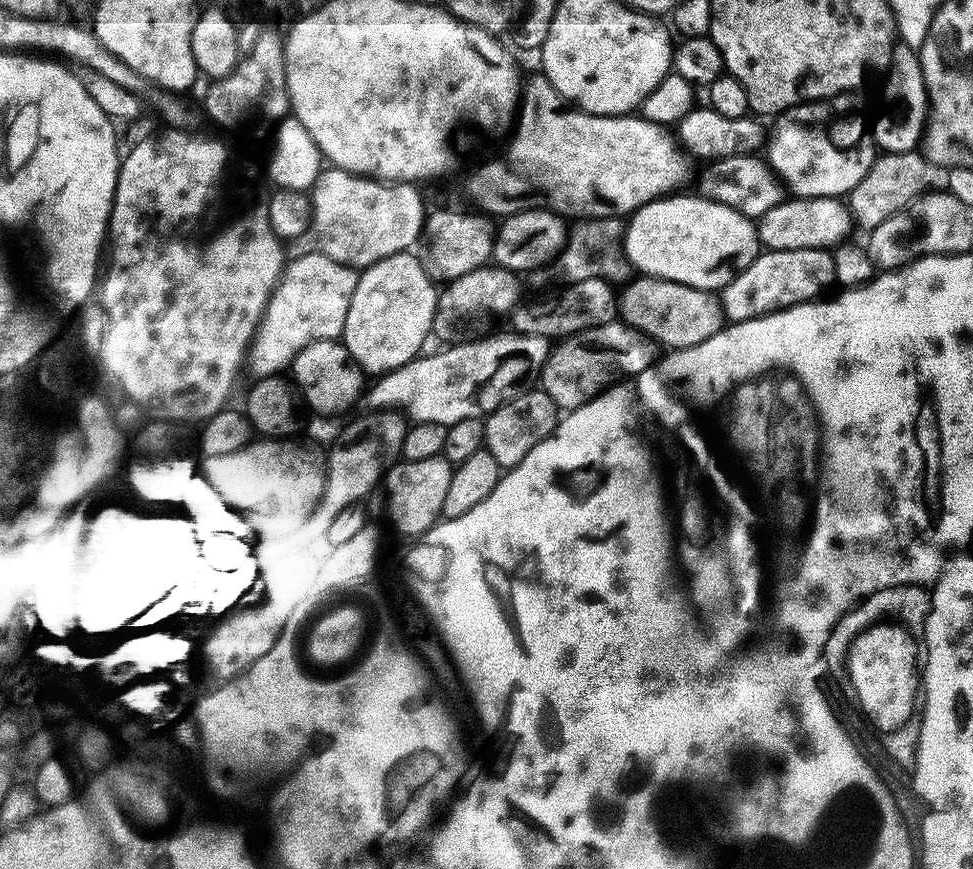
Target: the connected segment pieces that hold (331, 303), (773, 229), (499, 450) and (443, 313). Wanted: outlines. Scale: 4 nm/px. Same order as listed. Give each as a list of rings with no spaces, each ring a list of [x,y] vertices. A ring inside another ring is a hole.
[[[317,251],[287,261],[284,275],[268,299],[268,309],[264,311],[264,318],[250,348],[250,368],[252,364],[257,372],[255,375],[260,378],[275,377],[291,365],[296,353],[307,344],[343,337],[346,310],[350,310],[350,298],[359,281],[360,272],[355,267]]]
[[[831,196],[806,200],[788,198],[774,206],[758,221],[761,245],[765,249],[802,250],[803,248],[827,248],[841,243],[848,231],[853,231],[854,221],[847,207],[839,199]]]
[[[543,390],[535,391],[509,395],[496,408],[491,409],[484,420],[484,447],[490,454],[494,454],[494,459],[502,470],[518,466],[522,458],[526,458],[526,454],[530,454],[534,446],[538,446],[538,442],[542,442],[556,430],[556,403]]]
[[[485,266],[470,274],[462,274],[462,278],[443,285],[436,298],[436,313],[432,319],[432,332],[442,339],[451,341],[453,338],[472,338],[477,334],[489,331],[488,323],[495,312],[511,313],[517,304],[521,303],[521,280],[517,273],[509,272],[499,266]]]

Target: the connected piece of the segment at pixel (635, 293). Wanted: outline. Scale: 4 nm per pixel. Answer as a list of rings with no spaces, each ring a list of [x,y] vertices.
[[[643,274],[629,279],[619,289],[618,316],[623,323],[647,334],[657,345],[664,347],[665,344],[668,350],[693,348],[698,342],[706,342],[706,338],[718,334],[726,324],[724,308],[711,291]]]

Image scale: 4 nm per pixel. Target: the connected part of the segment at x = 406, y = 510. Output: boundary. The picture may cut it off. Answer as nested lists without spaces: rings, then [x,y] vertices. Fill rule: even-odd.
[[[443,455],[434,458],[422,458],[422,462],[410,462],[401,459],[388,469],[382,480],[384,488],[384,508],[388,511],[388,520],[404,536],[419,538],[429,532],[432,525],[437,523],[442,516],[442,502],[446,502],[446,490],[450,486],[453,465],[444,459]]]

